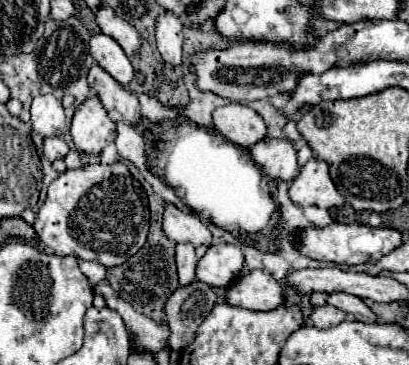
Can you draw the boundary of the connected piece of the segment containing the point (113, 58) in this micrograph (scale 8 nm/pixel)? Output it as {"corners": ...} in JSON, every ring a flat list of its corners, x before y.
{"corners":[[95,34,89,42,89,48,91,48,91,56,95,58,95,62,105,72,109,72,121,86,127,86,133,80,133,66,129,58,111,36]]}

